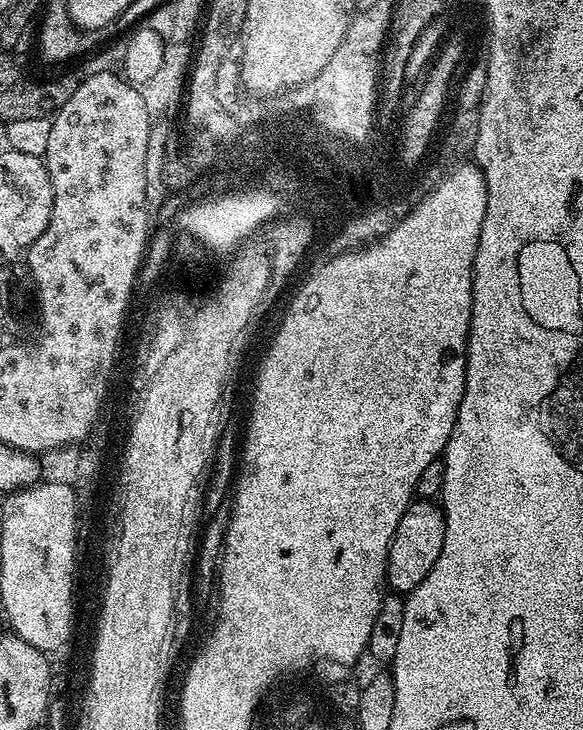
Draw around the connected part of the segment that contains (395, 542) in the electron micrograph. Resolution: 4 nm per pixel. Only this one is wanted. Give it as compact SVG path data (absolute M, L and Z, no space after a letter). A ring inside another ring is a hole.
M413 499L406 514L402 514L402 522L398 522L398 530L394 530L394 538L388 547L387 587L396 594L414 591L418 582L430 574L434 562L438 562L438 554L442 554L445 542L446 518L443 507L432 500Z

